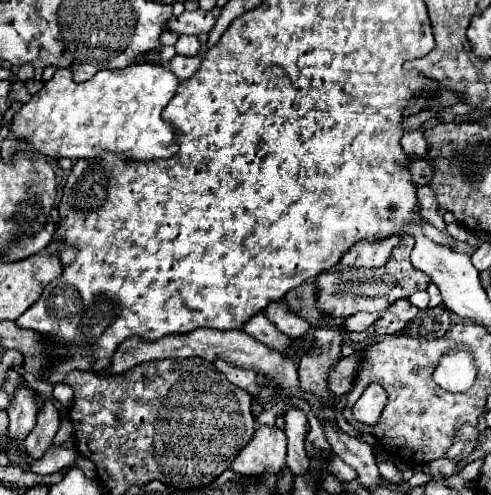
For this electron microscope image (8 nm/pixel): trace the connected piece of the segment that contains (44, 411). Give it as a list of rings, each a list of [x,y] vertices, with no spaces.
[[[41,398],[41,400],[43,404],[37,412],[37,424],[23,442],[25,452],[31,458],[41,458],[45,454],[45,450],[51,446],[51,440],[59,428],[59,412],[53,400],[51,398]]]

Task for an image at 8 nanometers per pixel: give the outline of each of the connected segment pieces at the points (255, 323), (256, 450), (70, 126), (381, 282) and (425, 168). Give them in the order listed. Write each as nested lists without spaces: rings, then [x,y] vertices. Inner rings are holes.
[[[263,312],[255,314],[249,322],[243,324],[243,332],[249,334],[251,338],[259,340],[261,344],[277,350],[277,352],[283,352],[285,346],[289,346],[289,340],[265,318]]]
[[[261,424],[255,430],[251,442],[233,460],[231,470],[237,470],[239,474],[253,474],[253,476],[263,474],[265,470],[269,472],[287,470],[285,454],[287,454],[285,434],[277,426]]]
[[[133,64],[121,70],[101,70],[97,72],[91,80],[87,82],[75,82],[71,78],[69,68],[59,68],[51,80],[43,84],[43,88],[31,96],[29,104],[23,104],[11,124],[11,134],[3,142],[3,152],[7,160],[11,154],[17,150],[17,138],[25,138],[27,142],[33,144],[35,152],[41,152],[45,156],[61,158],[67,156],[71,160],[77,158],[95,158],[99,152],[109,150],[109,152],[119,152],[125,154],[127,158],[137,158],[137,160],[157,160],[157,158],[169,158],[177,152],[177,130],[171,122],[163,120],[163,110],[169,104],[169,100],[175,96],[179,78],[161,64]]]
[[[403,236],[399,246],[393,250],[389,262],[377,270],[357,270],[357,268],[345,268],[345,270],[335,270],[335,272],[329,270],[329,284],[325,280],[315,282],[315,286],[319,290],[317,292],[317,308],[321,310],[321,314],[323,316],[329,314],[331,318],[347,318],[359,310],[363,310],[363,312],[383,310],[399,298],[409,298],[417,290],[417,276],[419,276],[419,290],[425,290],[429,276],[415,270],[409,262],[413,244],[415,244],[415,240],[411,236]],[[359,272],[371,272],[371,276],[361,278]]]
[[[421,158],[421,160],[413,160],[409,162],[409,170],[411,170],[411,176],[413,176],[413,182],[417,186],[423,186],[423,184],[429,184],[429,178],[433,176],[433,166],[429,166],[429,158]]]

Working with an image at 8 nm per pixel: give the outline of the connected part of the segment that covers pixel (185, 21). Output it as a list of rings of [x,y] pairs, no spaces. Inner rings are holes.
[[[213,8],[209,12],[195,10],[195,12],[183,12],[177,18],[169,18],[165,22],[165,30],[175,32],[175,34],[201,34],[209,32],[219,16],[219,8]]]

